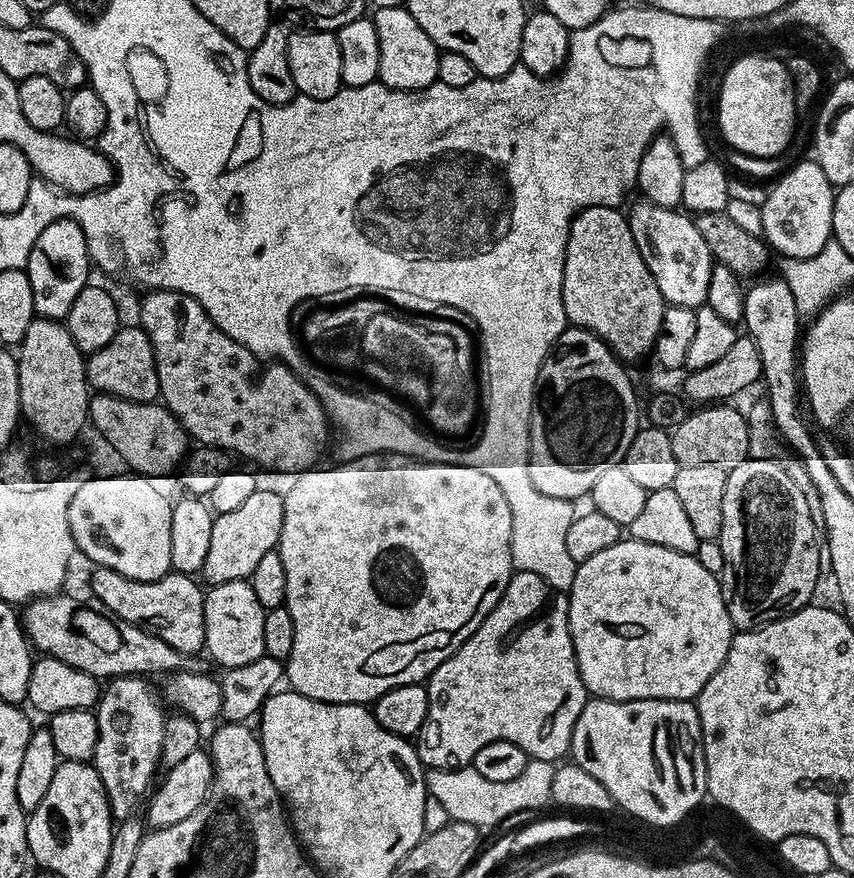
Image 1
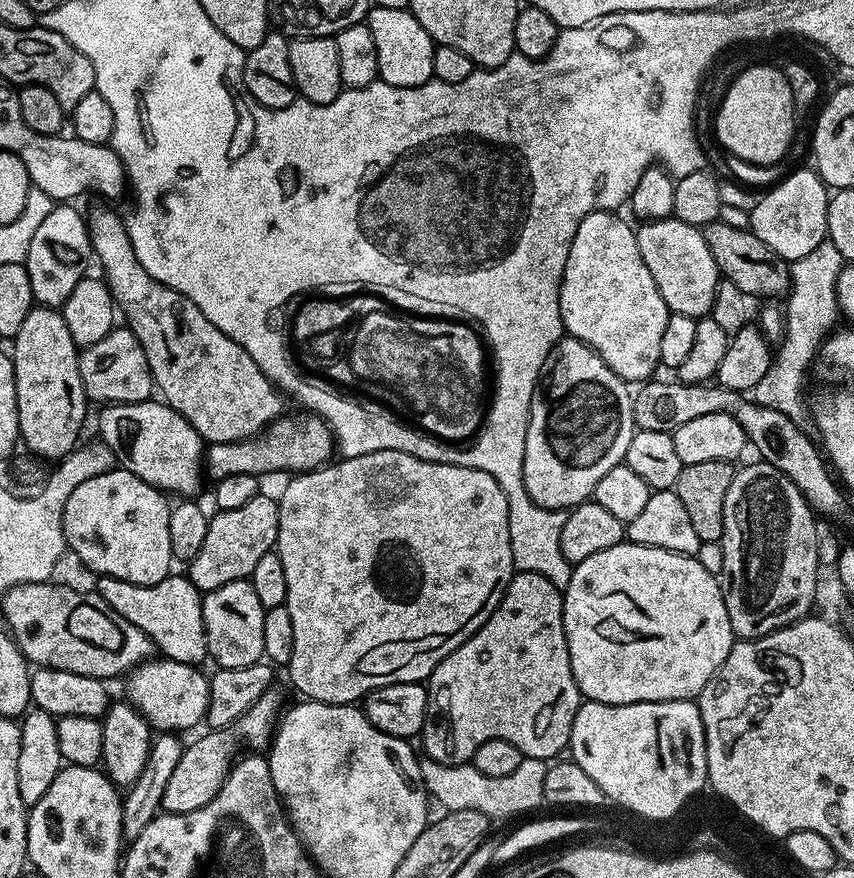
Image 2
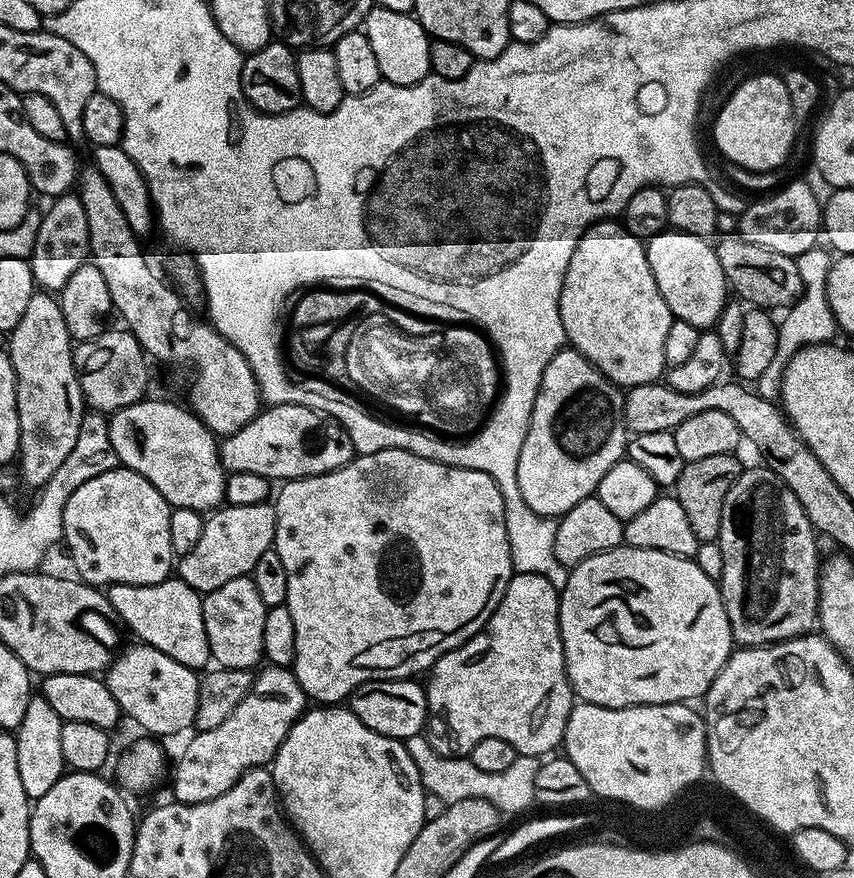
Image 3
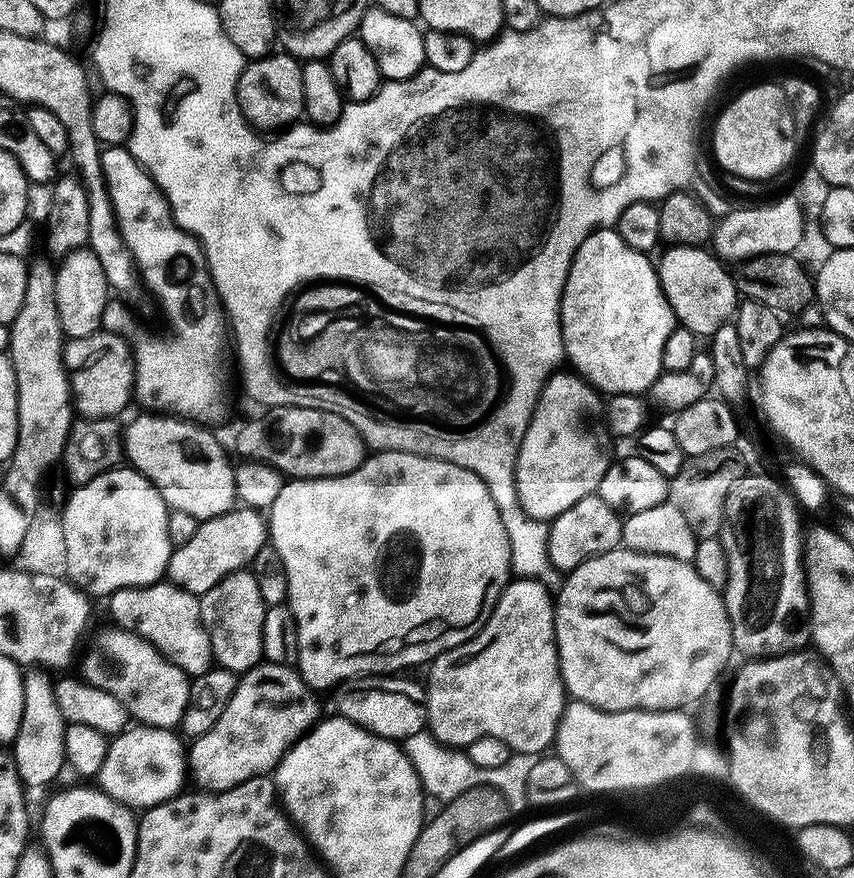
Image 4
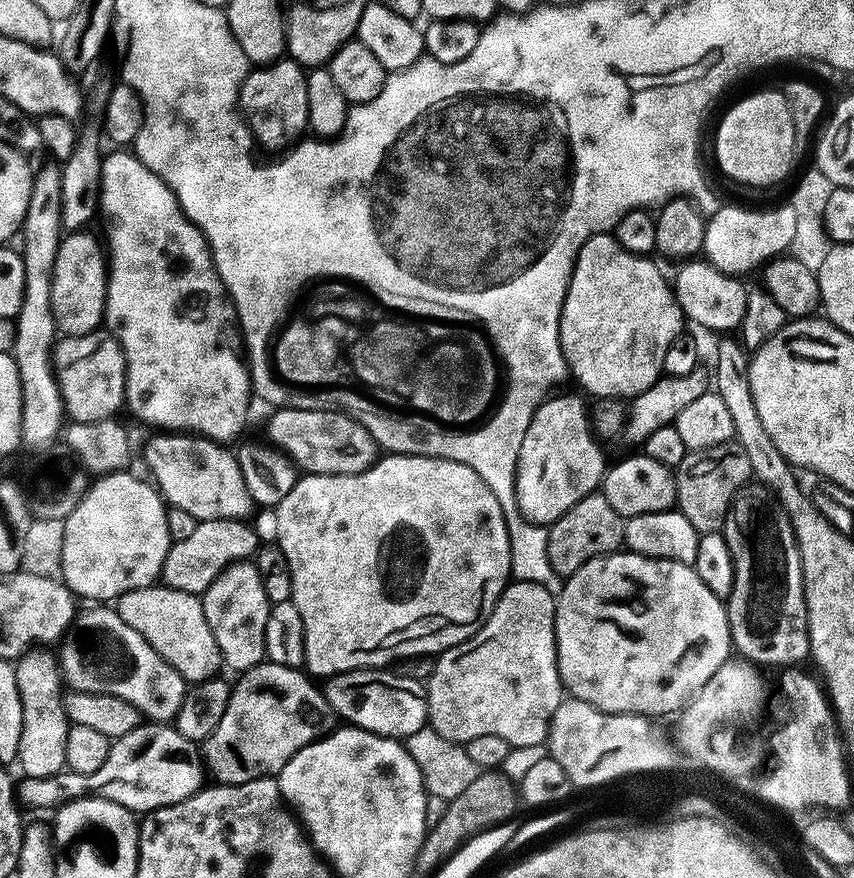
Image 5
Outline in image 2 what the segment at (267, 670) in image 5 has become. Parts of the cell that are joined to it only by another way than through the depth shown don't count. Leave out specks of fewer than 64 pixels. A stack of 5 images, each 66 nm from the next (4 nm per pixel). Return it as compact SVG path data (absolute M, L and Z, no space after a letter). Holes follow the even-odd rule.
M273 686L266 689L253 702L250 710L246 710L246 714L242 714L242 718L238 718L232 723L231 734L224 730L208 730L205 731L205 736L198 737L193 744L189 743L185 747L178 766L171 774L170 783L166 785L166 790L162 793L160 807L164 812L186 814L206 806L206 802L210 802L210 798L214 798L214 794L218 794L222 782L228 777L228 771L231 770L237 759L236 740L240 744L245 744L248 747L245 749L248 750L264 750L271 745L272 738L276 735L276 725L282 715L282 709L285 707L284 696L278 688Z

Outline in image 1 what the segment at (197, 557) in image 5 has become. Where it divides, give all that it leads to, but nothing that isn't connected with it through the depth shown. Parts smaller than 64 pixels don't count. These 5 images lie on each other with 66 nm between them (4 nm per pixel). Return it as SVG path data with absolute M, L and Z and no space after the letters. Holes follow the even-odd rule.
M264 486L257 487L250 499L238 510L221 512L213 519L210 530L210 547L206 553L206 562L202 580L205 585L248 580L254 574L258 561L265 554L277 551L282 534L284 517L284 498L278 491L271 492Z

